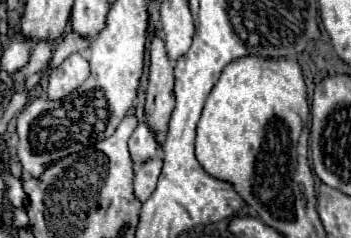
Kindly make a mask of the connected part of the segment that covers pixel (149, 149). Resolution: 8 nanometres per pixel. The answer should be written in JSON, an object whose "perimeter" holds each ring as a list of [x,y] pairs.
{"perimeter":[[[139,122],[135,132],[131,134],[129,150],[131,150],[131,156],[137,164],[141,164],[143,160],[151,160],[151,156],[159,154],[159,144],[157,144],[155,134],[147,122]]]}

